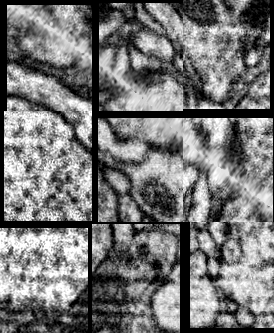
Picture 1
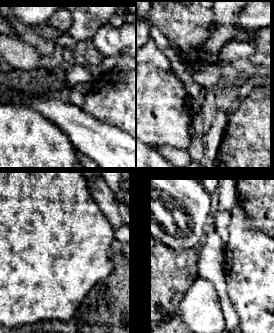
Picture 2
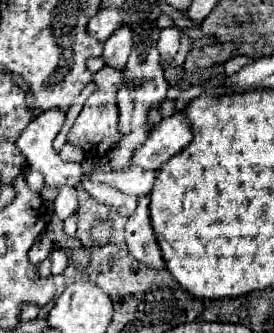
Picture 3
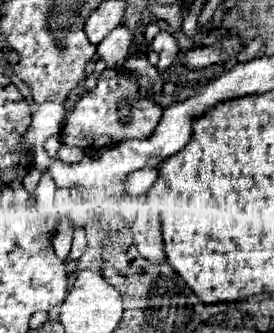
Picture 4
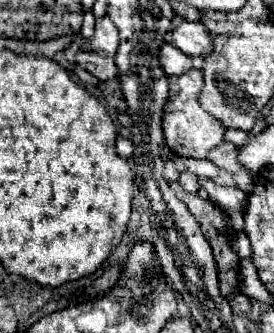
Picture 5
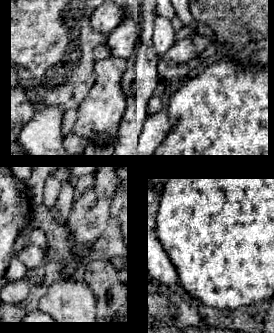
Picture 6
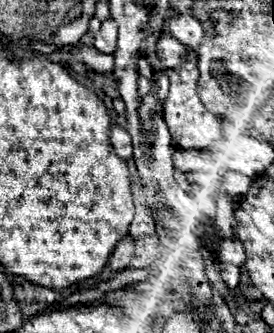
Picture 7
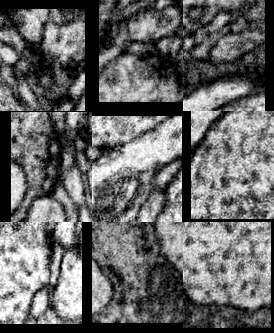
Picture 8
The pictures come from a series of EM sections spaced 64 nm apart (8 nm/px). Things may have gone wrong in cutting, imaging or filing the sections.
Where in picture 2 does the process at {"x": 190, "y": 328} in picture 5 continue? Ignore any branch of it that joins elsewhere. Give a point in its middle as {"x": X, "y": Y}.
{"x": 201, "y": 312}

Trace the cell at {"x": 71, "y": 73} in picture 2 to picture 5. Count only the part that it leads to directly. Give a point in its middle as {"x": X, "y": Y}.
{"x": 104, "y": 42}

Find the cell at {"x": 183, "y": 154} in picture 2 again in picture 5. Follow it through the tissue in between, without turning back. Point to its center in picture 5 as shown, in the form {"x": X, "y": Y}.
{"x": 224, "y": 157}

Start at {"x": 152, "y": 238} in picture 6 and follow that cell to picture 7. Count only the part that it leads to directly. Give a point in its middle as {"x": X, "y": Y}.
{"x": 123, "y": 253}

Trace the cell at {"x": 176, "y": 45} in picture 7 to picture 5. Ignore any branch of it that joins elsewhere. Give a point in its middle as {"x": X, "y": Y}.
{"x": 172, "y": 62}

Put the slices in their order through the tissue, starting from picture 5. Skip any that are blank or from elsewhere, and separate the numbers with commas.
5, 7, 6, 3, 4, 1, 8, 2

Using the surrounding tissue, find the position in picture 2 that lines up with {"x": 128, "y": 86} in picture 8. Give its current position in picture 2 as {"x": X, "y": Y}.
{"x": 147, "y": 98}

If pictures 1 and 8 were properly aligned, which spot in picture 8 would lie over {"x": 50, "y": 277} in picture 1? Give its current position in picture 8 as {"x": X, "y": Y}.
{"x": 212, "y": 268}

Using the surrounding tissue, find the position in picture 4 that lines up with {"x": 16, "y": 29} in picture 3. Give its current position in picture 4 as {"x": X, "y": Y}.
{"x": 9, "y": 29}

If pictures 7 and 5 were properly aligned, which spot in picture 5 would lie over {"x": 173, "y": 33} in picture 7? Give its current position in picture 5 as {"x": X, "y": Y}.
{"x": 170, "y": 38}

